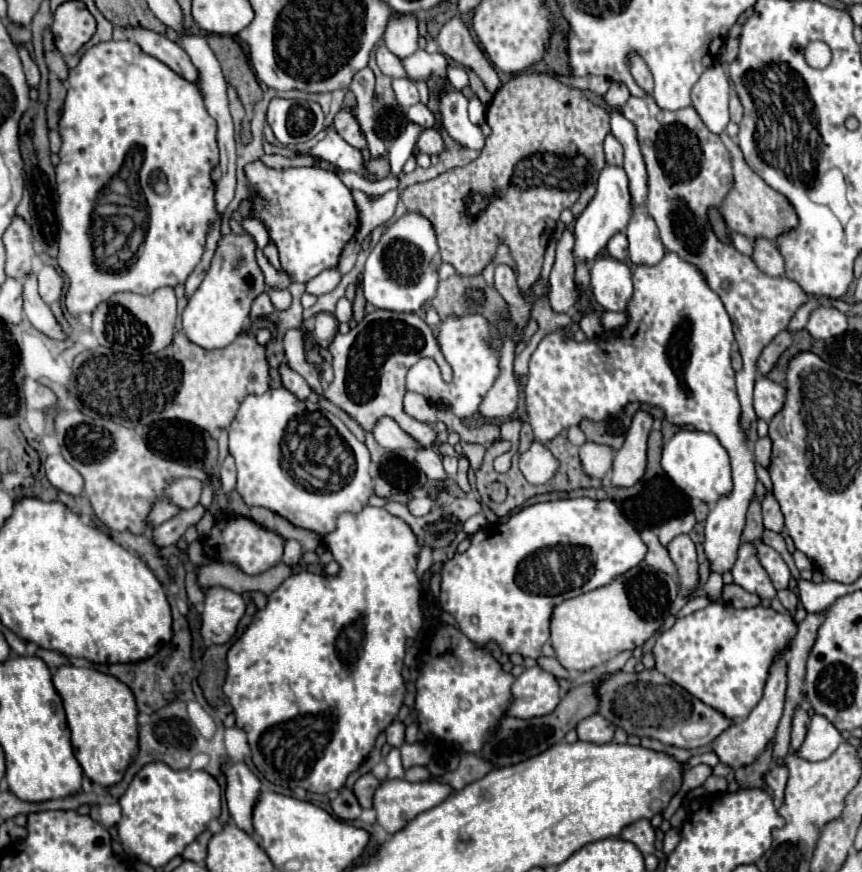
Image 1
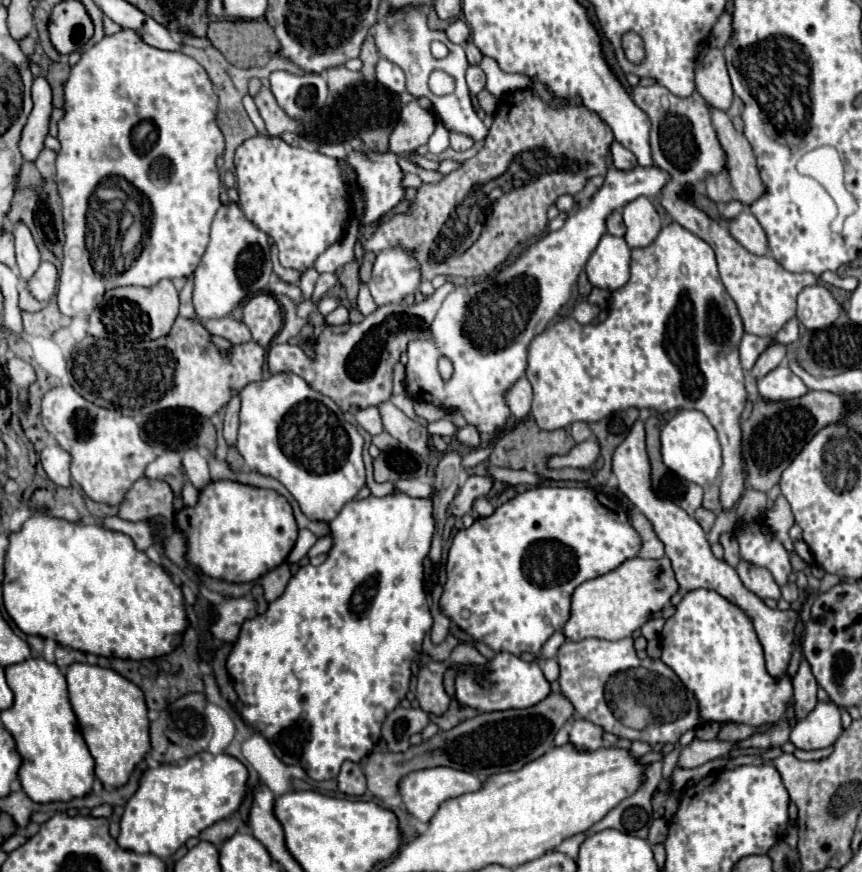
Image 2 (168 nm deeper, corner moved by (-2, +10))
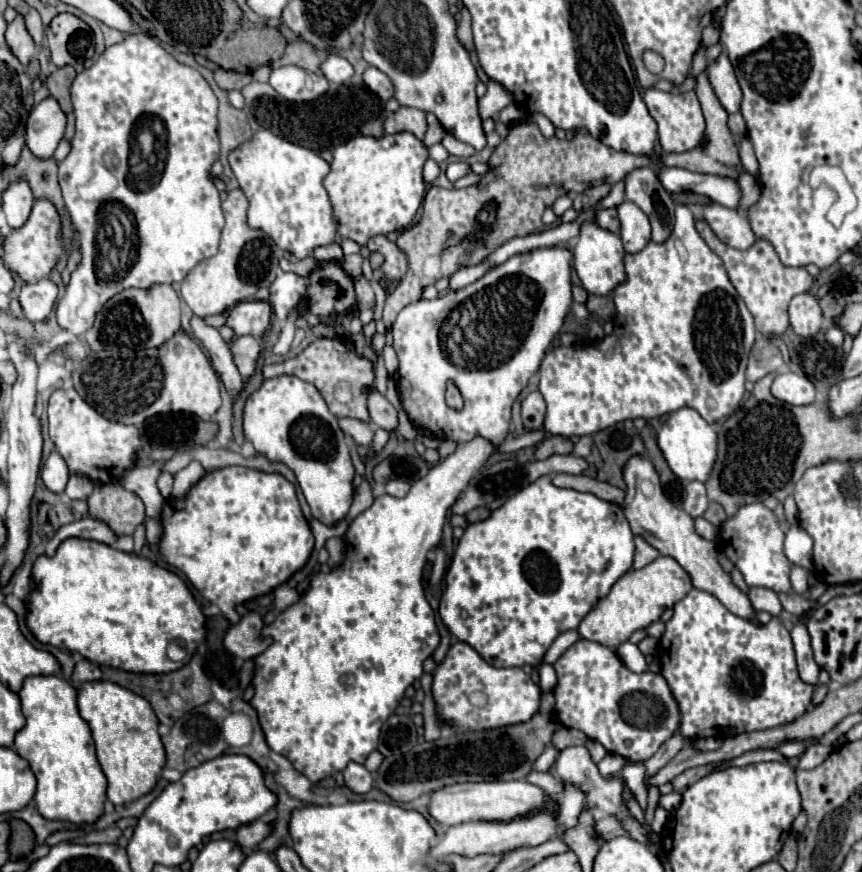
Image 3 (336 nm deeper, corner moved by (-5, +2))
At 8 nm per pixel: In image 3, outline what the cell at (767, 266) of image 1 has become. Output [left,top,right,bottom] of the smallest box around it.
[703,202,757,250]

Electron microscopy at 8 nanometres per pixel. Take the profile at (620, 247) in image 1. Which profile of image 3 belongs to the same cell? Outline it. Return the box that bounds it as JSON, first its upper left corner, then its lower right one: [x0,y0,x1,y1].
[595,208,619,232]

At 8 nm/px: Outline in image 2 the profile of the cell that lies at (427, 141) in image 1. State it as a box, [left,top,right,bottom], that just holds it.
[390,102,436,154]

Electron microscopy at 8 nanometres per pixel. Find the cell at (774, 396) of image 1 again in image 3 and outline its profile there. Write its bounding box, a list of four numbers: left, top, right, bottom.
[771,372,815,406]

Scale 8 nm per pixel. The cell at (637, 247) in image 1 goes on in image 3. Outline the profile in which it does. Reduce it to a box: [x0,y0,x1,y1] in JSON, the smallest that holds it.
[617,200,651,252]

